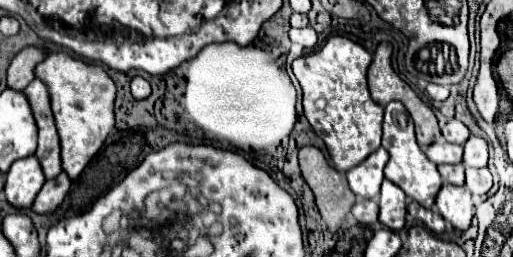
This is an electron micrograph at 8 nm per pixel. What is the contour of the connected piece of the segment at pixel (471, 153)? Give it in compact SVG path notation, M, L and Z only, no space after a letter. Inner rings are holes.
M470 136L468 142L464 144L464 156L462 156L464 166L476 166L482 168L488 164L488 144L486 140L478 136Z

